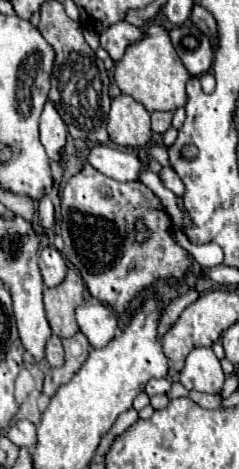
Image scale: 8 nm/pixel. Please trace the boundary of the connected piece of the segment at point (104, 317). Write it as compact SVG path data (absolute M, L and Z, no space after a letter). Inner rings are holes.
M80 305L76 307L76 321L80 331L88 337L92 347L106 347L116 335L116 313L106 305Z

